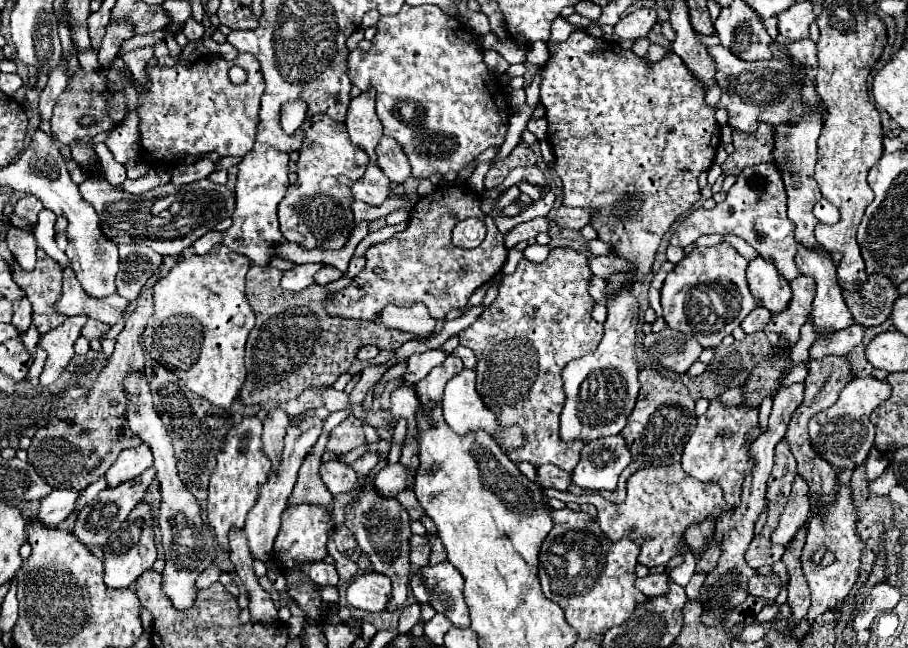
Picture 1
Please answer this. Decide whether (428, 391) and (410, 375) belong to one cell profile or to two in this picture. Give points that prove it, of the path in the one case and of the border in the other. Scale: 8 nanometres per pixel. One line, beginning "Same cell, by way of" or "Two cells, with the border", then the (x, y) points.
Two cells, with the border (416, 385), (418, 382), (423, 380), (433, 368), (440, 366), (445, 361), (445, 358), (449, 357), (449, 353)

